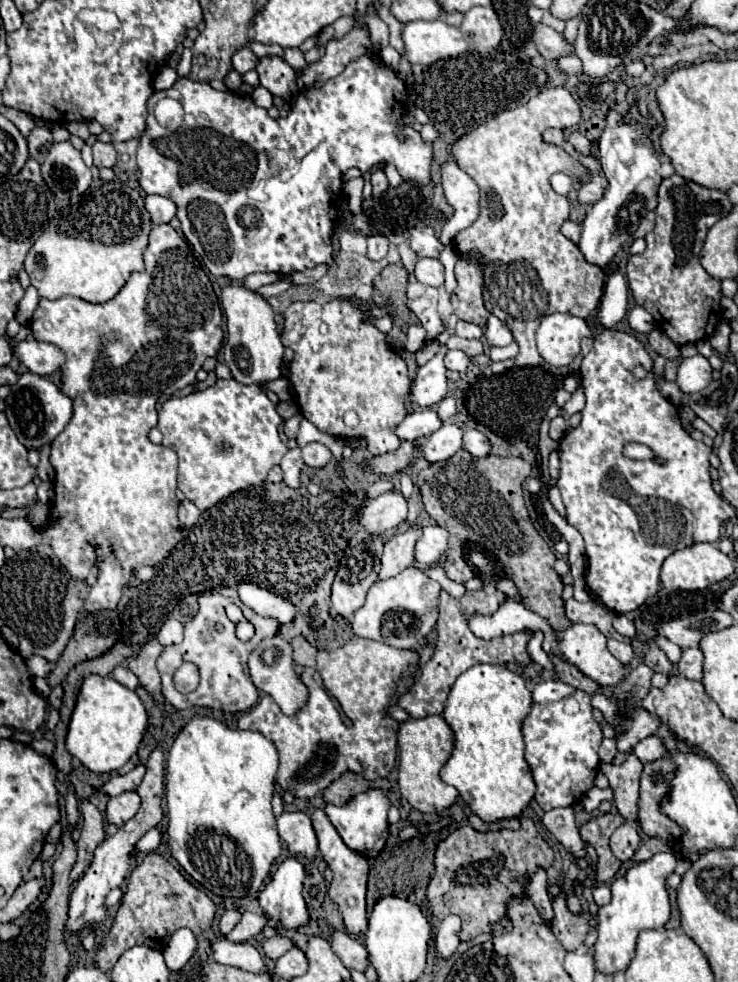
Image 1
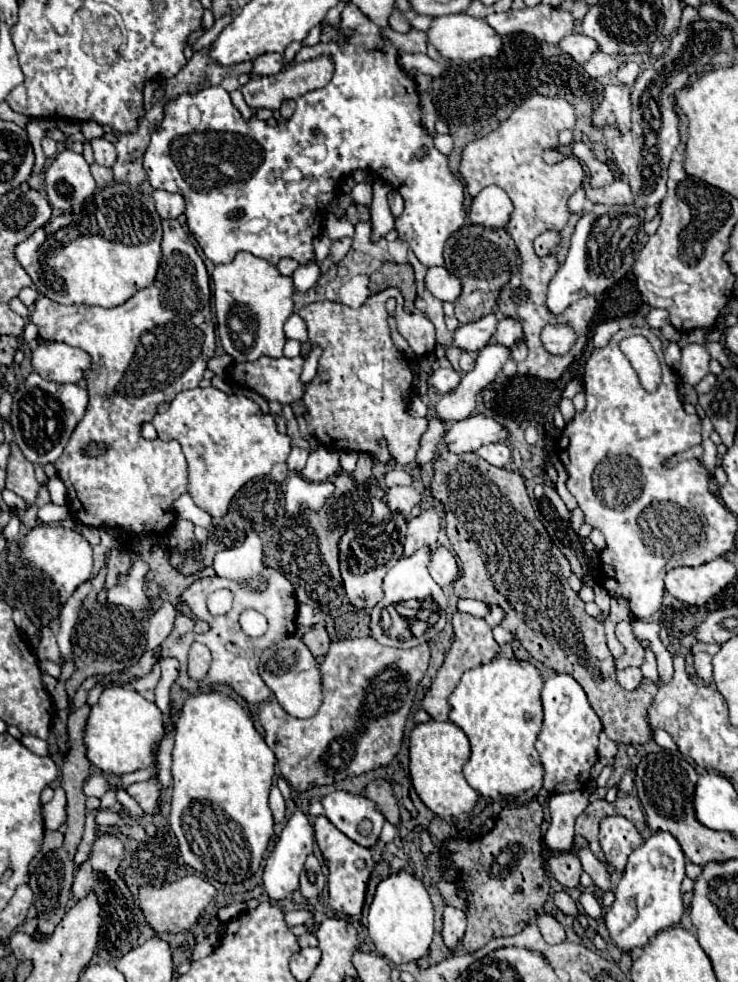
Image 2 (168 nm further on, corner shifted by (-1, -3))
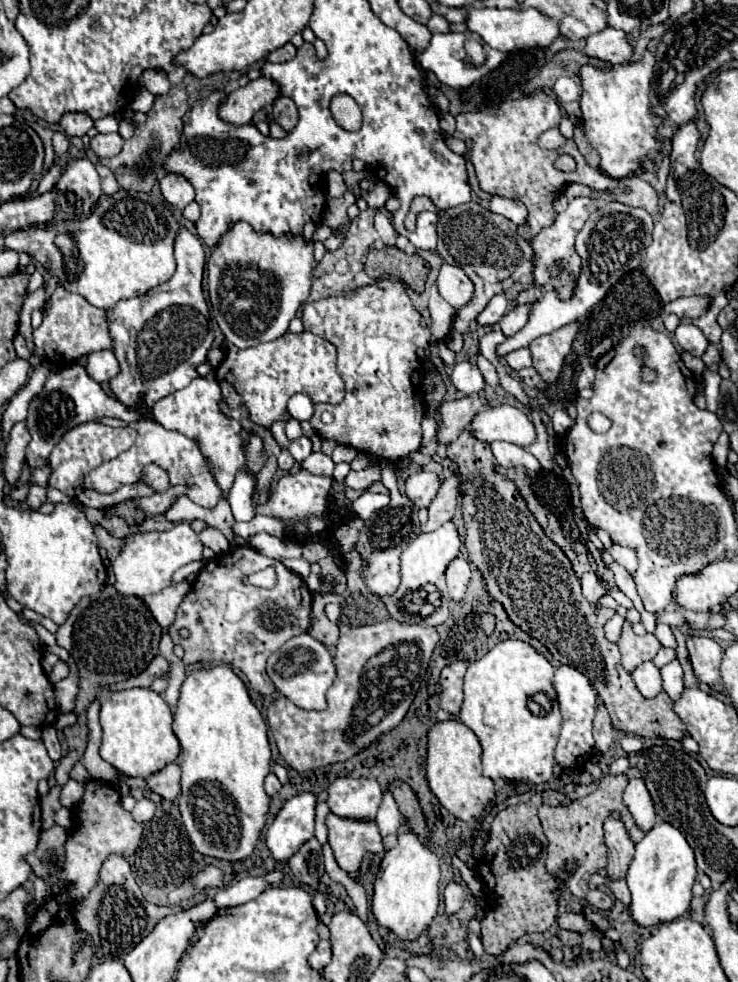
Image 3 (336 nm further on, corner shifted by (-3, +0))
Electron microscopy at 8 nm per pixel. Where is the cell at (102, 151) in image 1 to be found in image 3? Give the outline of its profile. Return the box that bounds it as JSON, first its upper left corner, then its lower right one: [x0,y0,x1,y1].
[91,132,123,158]

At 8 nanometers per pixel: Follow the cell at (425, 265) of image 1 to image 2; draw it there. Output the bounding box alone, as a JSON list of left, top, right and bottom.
[425,267,461,301]

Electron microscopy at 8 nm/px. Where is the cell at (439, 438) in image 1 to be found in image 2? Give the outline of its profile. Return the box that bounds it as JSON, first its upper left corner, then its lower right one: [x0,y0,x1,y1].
[443,415,507,453]

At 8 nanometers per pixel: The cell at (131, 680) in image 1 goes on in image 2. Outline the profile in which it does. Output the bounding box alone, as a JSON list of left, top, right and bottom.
[129,649,161,701]

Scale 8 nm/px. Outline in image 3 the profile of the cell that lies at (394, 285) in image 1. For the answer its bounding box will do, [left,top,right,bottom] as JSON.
[365,246,429,292]

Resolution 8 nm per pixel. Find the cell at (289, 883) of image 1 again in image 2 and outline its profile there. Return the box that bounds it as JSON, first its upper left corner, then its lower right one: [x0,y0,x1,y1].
[263,811,313,903]

